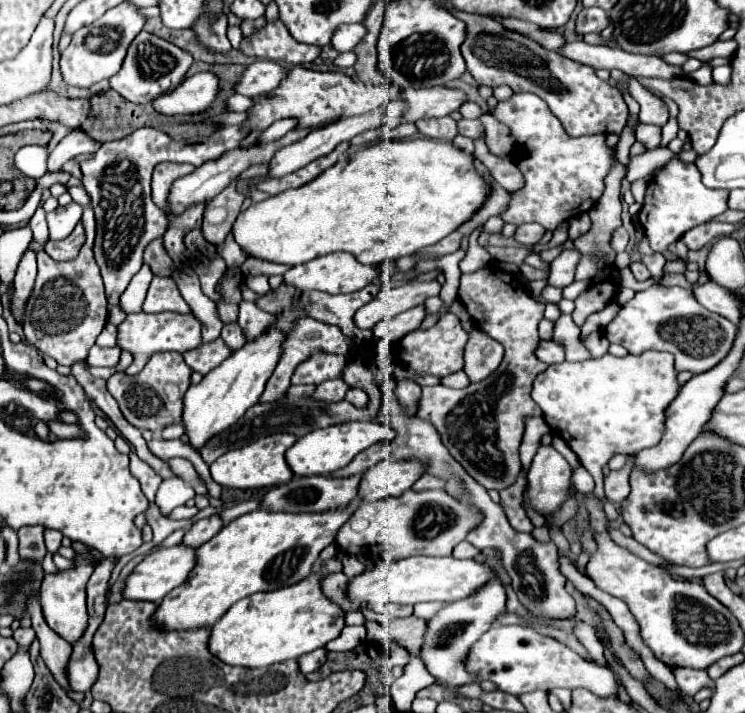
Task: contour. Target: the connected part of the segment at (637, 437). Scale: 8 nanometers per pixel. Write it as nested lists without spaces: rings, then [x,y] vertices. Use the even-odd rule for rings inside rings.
[[[644,351],[626,357],[608,353],[580,363],[556,363],[534,381],[532,399],[542,409],[552,431],[572,447],[582,467],[594,477],[594,495],[604,502],[609,522],[615,521],[619,512],[605,497],[602,469],[614,455],[634,457],[640,449],[648,449],[662,439],[666,423],[664,411],[680,391],[676,375],[674,357],[670,353]]]

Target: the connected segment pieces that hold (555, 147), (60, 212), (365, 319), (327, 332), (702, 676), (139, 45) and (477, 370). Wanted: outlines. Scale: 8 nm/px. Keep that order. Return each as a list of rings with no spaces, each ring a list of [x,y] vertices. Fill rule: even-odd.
[[[514,93],[510,99],[498,101],[498,105],[492,109],[492,115],[498,121],[502,121],[504,125],[508,125],[516,143],[522,145],[522,153],[520,153],[520,159],[516,159],[516,163],[526,179],[526,185],[520,191],[512,193],[510,207],[504,213],[504,215],[512,215],[512,217],[502,217],[506,223],[514,223],[514,225],[540,223],[544,229],[554,231],[562,221],[568,221],[574,215],[578,215],[580,205],[584,201],[590,201],[590,209],[592,209],[592,205],[604,193],[604,177],[608,175],[608,171],[612,169],[612,165],[616,161],[614,149],[606,145],[606,135],[586,135],[586,137],[566,135],[560,121],[552,115],[548,105],[532,93]]]
[[[74,201],[70,205],[66,205],[66,207],[58,207],[52,213],[46,213],[50,239],[58,241],[58,239],[68,237],[74,231],[74,227],[78,225],[80,217],[82,217],[82,207],[78,203],[74,203]]]
[[[430,281],[430,283],[408,283],[402,287],[390,287],[390,289],[380,289],[380,293],[368,301],[364,307],[360,307],[354,315],[354,323],[362,329],[374,327],[378,321],[394,317],[398,313],[404,313],[416,305],[422,305],[426,297],[438,295],[440,293],[440,283]]]
[[[302,317],[300,323],[296,325],[296,329],[292,331],[292,337],[286,337],[284,355],[282,355],[278,367],[274,369],[272,377],[268,379],[266,389],[264,389],[262,397],[260,397],[260,403],[272,403],[272,401],[278,401],[280,397],[284,397],[284,393],[288,393],[288,389],[290,389],[290,385],[292,385],[292,383],[290,383],[290,377],[292,377],[292,373],[296,371],[296,365],[298,365],[298,363],[304,363],[308,357],[312,357],[312,355],[316,355],[316,353],[320,353],[320,351],[322,351],[322,353],[340,353],[340,355],[352,359],[354,353],[356,353],[356,345],[354,345],[352,339],[348,339],[346,335],[342,335],[342,331],[340,331],[338,327],[334,327],[334,325],[324,325],[324,323],[320,323],[320,321],[312,319],[312,317]]]
[[[674,667],[672,669],[678,689],[682,695],[696,695],[702,687],[712,687],[712,679],[708,677],[706,671],[696,671],[696,669],[684,669],[684,667]]]
[[[142,31],[132,41],[122,69],[114,77],[110,77],[110,87],[132,103],[150,103],[154,97],[160,97],[168,87],[176,85],[184,77],[184,73],[190,69],[192,63],[194,59],[188,51],[176,47],[174,43],[162,37]]]
[[[480,329],[470,331],[470,339],[464,353],[464,371],[472,383],[480,383],[488,375],[492,375],[498,369],[502,357],[504,349],[498,341],[492,341],[492,337]]]

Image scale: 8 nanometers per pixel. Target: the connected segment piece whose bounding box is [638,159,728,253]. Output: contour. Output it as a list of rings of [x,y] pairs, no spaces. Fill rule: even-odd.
[[[672,159],[664,169],[648,183],[644,205],[638,213],[640,225],[646,231],[646,237],[650,239],[650,247],[658,253],[666,251],[670,243],[678,241],[686,231],[690,231],[696,225],[708,223],[720,213],[728,209],[728,191],[724,189],[708,189],[702,179],[700,171],[694,163],[682,163],[678,159]]]

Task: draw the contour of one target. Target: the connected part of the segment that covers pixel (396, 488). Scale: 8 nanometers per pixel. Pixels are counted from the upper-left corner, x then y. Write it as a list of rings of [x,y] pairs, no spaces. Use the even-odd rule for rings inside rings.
[[[416,459],[380,461],[370,467],[360,483],[358,497],[364,501],[378,501],[388,495],[402,495],[424,475],[424,463]]]

